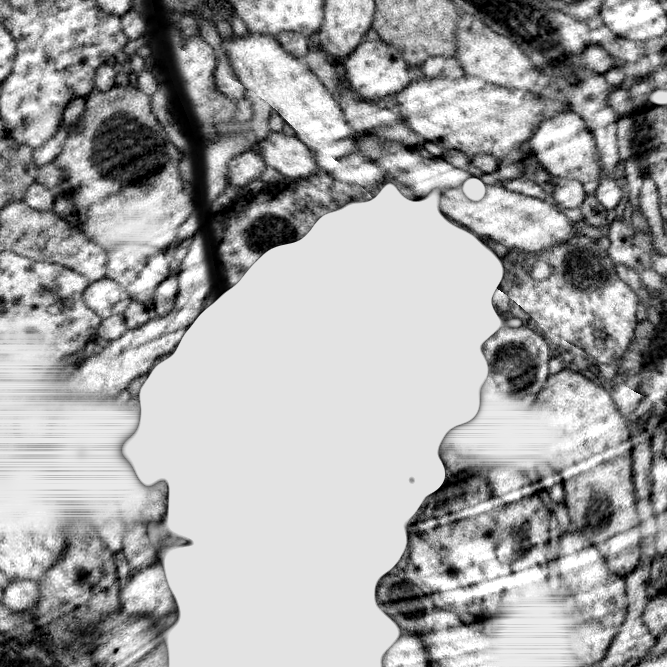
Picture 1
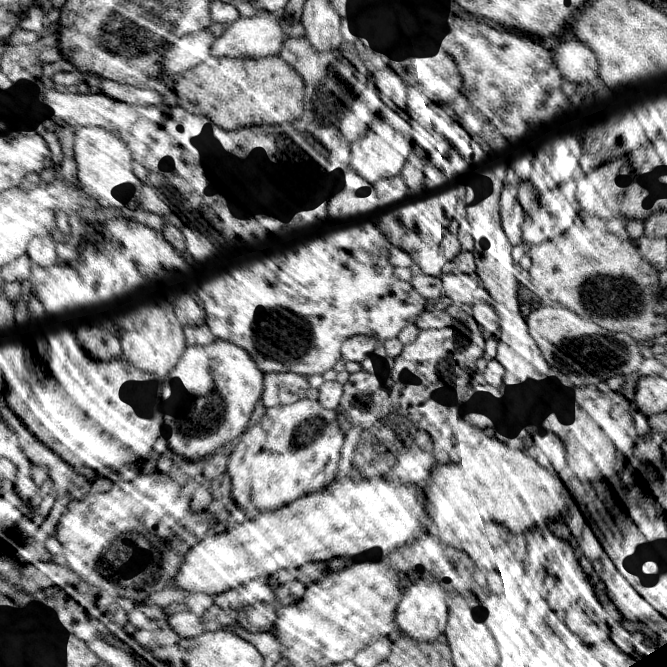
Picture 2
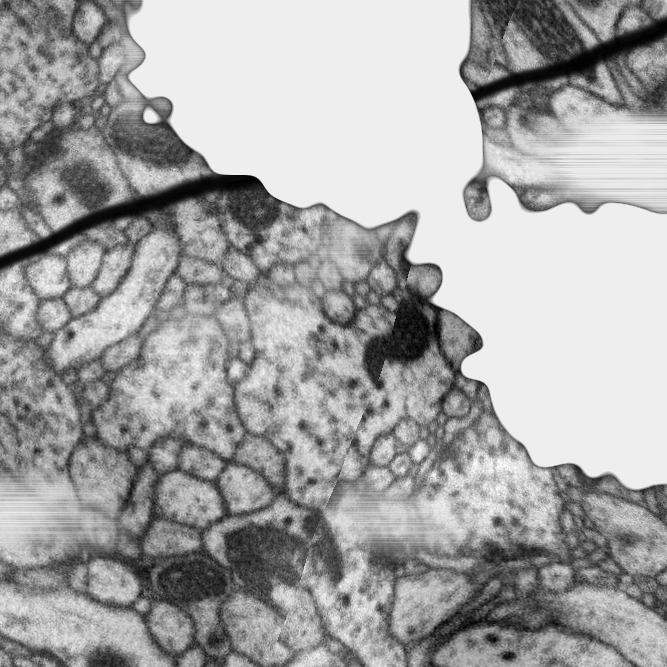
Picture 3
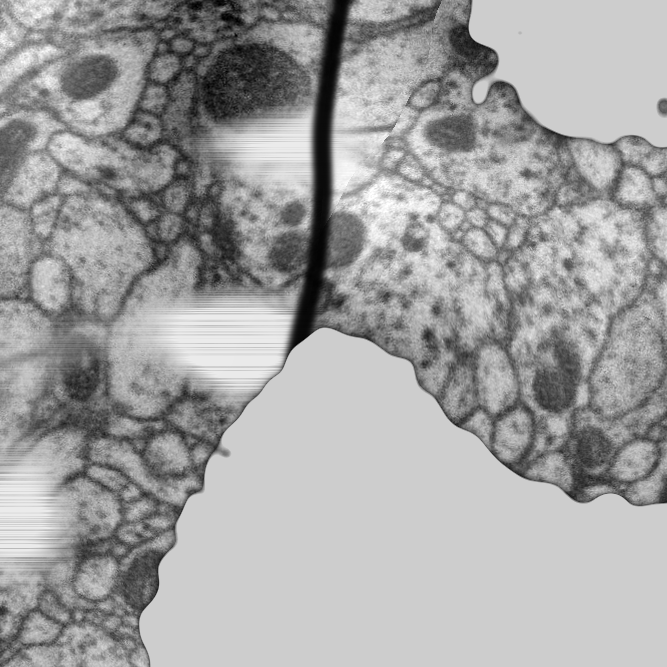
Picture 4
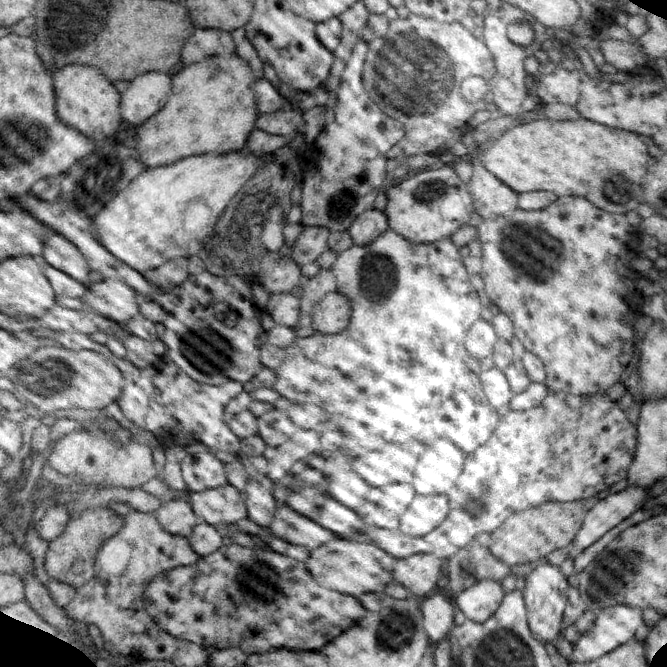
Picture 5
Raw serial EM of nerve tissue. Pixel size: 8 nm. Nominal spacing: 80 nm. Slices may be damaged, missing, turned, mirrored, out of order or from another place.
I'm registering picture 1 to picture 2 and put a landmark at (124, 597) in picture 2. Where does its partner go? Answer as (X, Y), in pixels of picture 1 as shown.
(604, 243)

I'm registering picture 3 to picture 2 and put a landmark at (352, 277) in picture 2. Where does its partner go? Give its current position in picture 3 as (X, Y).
(300, 385)

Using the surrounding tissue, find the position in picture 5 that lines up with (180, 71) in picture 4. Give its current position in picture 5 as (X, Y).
(381, 15)

